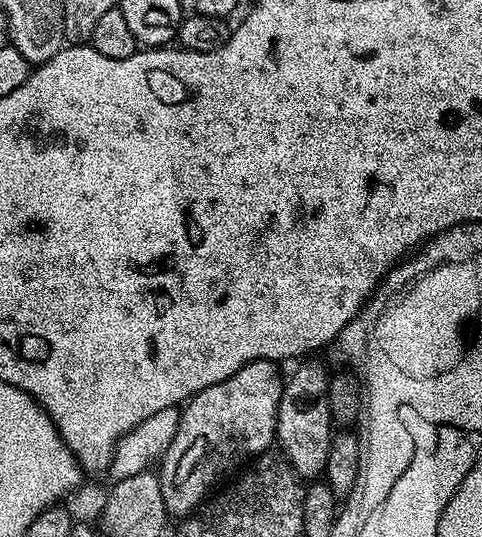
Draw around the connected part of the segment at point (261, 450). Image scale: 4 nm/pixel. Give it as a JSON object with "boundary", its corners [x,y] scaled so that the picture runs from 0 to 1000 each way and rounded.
{"boundary":[[[529,672],[477,698],[477,706],[461,706],[461,713],[444,713],[444,721],[427,721],[390,741],[353,832],[330,860],[342,957],[357,961],[359,955],[365,966],[380,966],[417,946],[419,935],[442,916],[448,888],[488,862],[496,836],[548,847],[562,838],[556,836],[562,829],[566,834],[585,723],[581,687],[568,672]]]}

